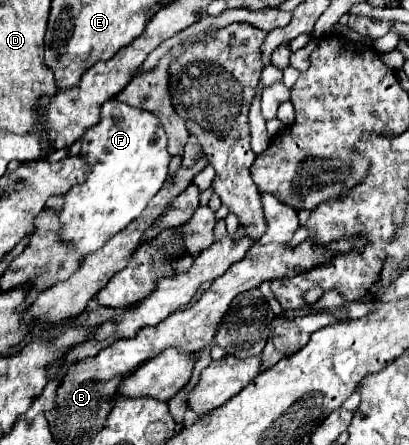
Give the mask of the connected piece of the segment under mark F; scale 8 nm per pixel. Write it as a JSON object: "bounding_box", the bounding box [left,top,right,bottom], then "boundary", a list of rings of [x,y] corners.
{"bounding_box":[59,98,171,256],"boundary":[[[115,98],[101,106],[101,120],[83,134],[81,142],[81,158],[91,160],[93,170],[83,184],[65,194],[59,222],[61,242],[73,244],[81,256],[89,256],[145,210],[167,178],[171,156],[159,118]]]}

